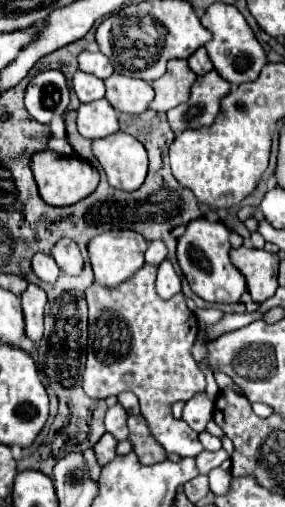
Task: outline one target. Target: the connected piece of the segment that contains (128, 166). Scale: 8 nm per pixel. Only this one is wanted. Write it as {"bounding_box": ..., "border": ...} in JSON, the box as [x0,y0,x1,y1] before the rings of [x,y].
{"bounding_box":[92,132,148,190],"border":[[[116,132],[92,142],[92,152],[104,168],[108,182],[118,190],[138,190],[148,172],[148,154],[132,134]]]}

